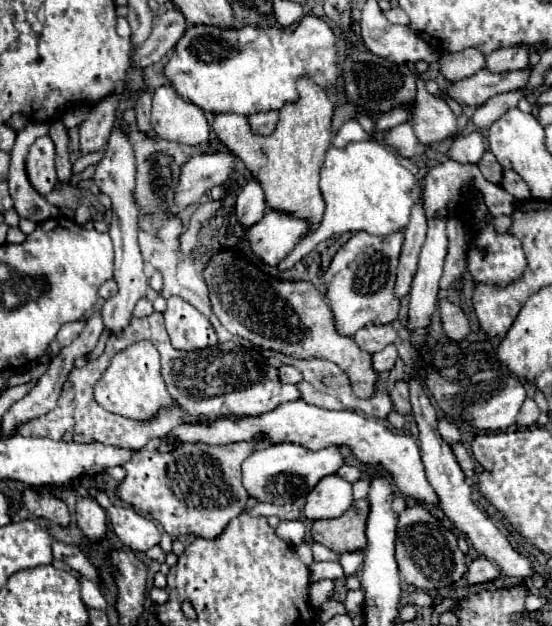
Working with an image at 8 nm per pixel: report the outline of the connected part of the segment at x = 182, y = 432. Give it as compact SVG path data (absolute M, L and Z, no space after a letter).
M302 399L296 401L286 401L282 405L278 405L274 411L262 413L258 417L238 417L238 419L216 419L214 423L206 425L206 423L182 423L176 425L168 435L164 435L158 451L168 453L174 451L176 445L182 443L208 443L208 445L228 445L228 443L238 443L238 441L254 441L258 437L260 443L270 445L270 443L296 443L302 445L310 451L318 451L330 445L346 445L350 447L350 451L356 455L356 459L362 465L374 465L378 469L382 469L384 473L392 475L392 483L396 485L396 489L406 495L406 497L414 497L420 503L426 505L438 505L438 495L434 493L434 489L430 487L426 473L424 473L424 465L420 459L420 451L418 445L412 437L408 435L398 435L394 431L390 431L386 425L382 425L376 419L366 419L362 415L358 415L356 411L348 411L348 409L340 409L340 411L328 411L316 405L310 405Z

